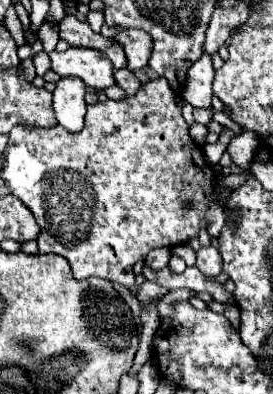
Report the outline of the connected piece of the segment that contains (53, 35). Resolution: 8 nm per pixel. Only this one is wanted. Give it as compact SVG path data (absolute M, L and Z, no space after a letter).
M45 21L39 28L39 38L41 38L45 52L50 53L55 50L59 37L59 27L56 24Z

